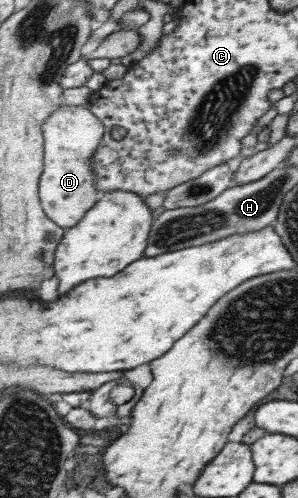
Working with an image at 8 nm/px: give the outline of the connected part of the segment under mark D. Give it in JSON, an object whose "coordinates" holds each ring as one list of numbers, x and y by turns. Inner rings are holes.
{"coordinates":[[64,102,44,124,48,154,39,191,48,217,66,230,79,225,87,212,104,196,104,192,96,188,92,160,99,152,100,144,103,144,106,132,103,120,96,116,88,102,78,106]]}

